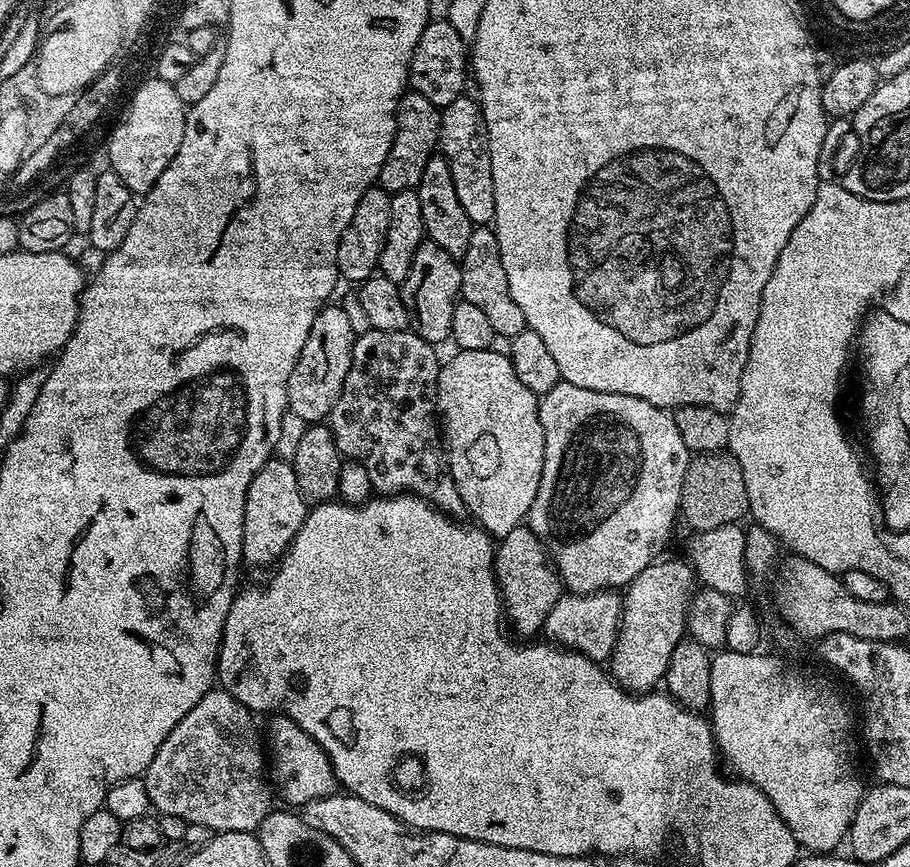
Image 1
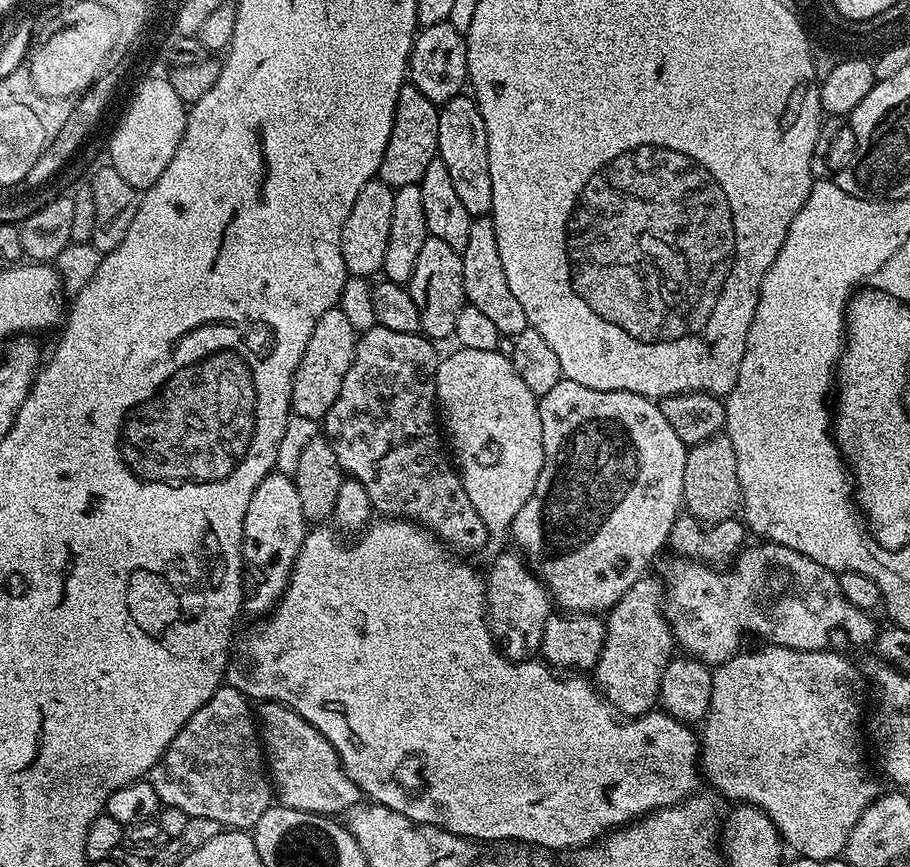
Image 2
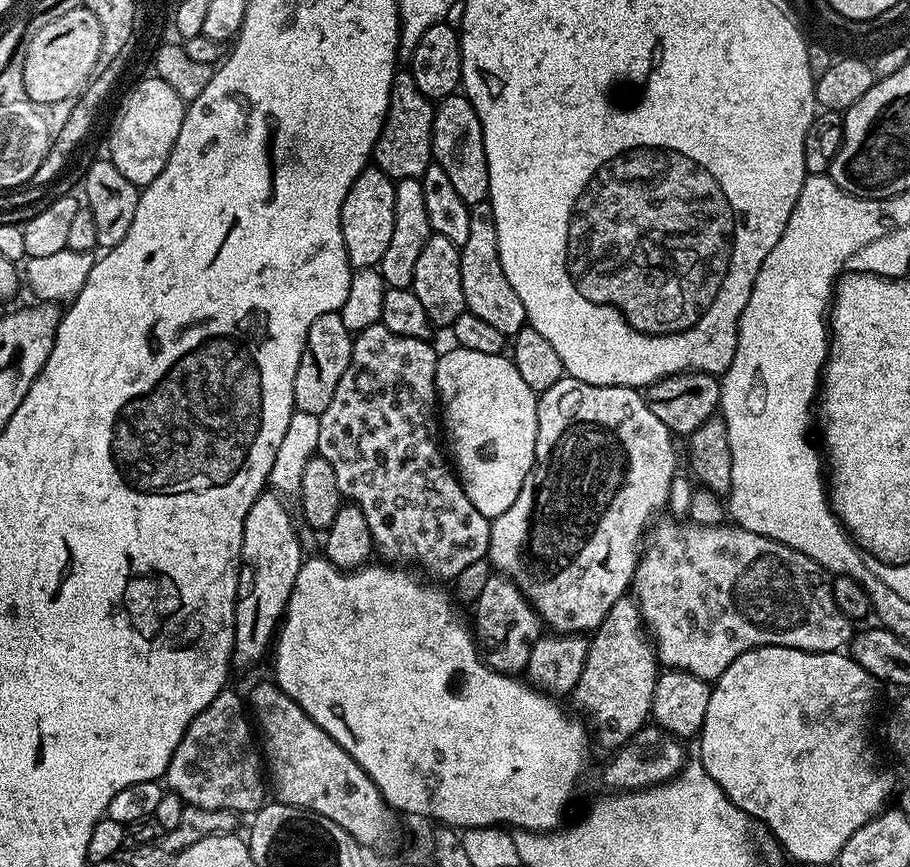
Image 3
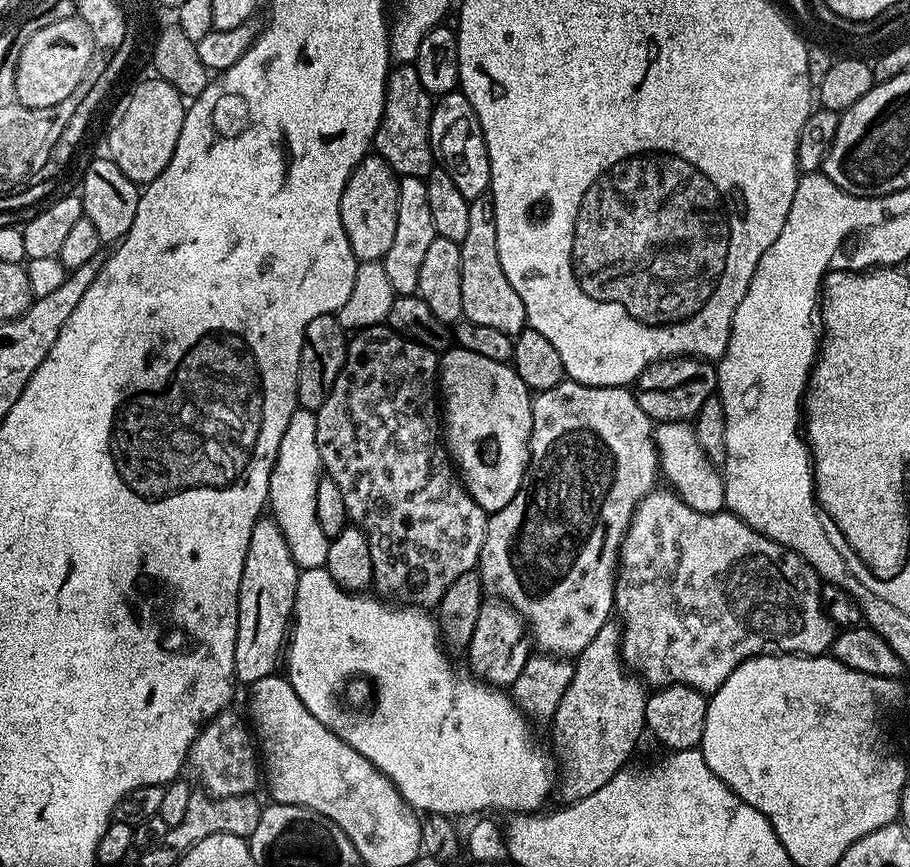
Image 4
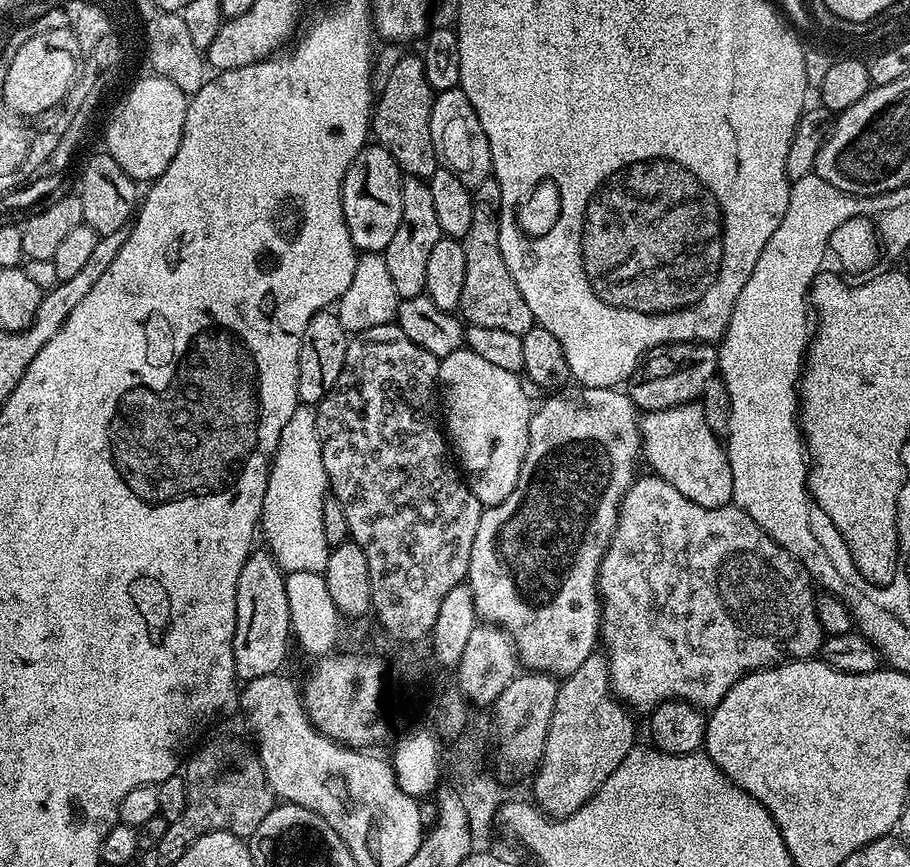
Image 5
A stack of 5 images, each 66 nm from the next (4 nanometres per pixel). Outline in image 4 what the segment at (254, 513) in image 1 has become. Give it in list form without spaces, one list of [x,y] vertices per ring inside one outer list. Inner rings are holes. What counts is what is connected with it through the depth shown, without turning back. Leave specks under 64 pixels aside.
[[[261,518],[256,521],[254,530],[250,534],[250,546],[246,550],[246,562],[242,566],[242,582],[238,590],[236,603],[236,641],[234,642],[234,670],[236,680],[247,686],[267,675],[277,671],[276,663],[281,663],[282,653],[286,648],[286,637],[290,632],[292,622],[292,607],[296,601],[296,591],[300,581],[301,569],[297,568],[294,558],[290,554],[290,546],[286,546],[286,538],[282,530],[271,518]]]

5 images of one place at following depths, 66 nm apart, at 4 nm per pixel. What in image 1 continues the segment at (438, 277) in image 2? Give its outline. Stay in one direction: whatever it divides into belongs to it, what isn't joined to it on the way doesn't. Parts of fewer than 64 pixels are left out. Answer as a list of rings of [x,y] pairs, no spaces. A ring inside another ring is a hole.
[[[425,239],[414,250],[414,262],[410,262],[410,274],[406,274],[403,284],[400,285],[400,297],[406,306],[410,317],[411,331],[428,344],[440,346],[443,340],[451,337],[450,318],[454,318],[454,306],[461,299],[460,287],[462,274],[460,261],[455,260],[442,246],[433,240]]]

